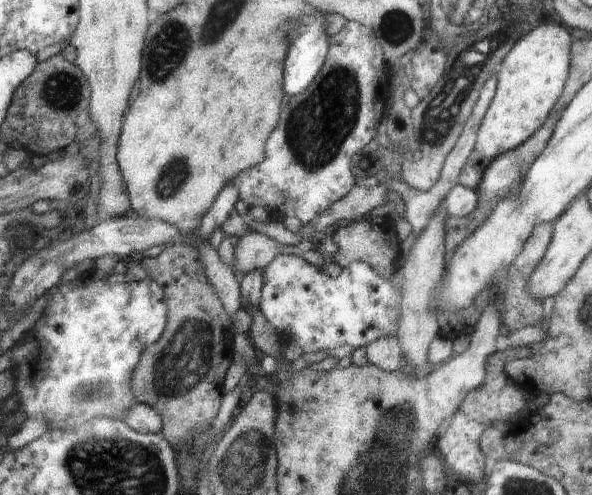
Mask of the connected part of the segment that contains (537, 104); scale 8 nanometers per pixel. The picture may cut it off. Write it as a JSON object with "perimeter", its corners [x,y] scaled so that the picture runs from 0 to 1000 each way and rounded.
{"perimeter":[[[912,44],[856,105],[841,133],[840,180],[809,255],[799,307],[772,356],[772,374],[804,384],[826,327],[882,295],[924,242],[948,196],[961,147],[965,73],[951,48]]]}

